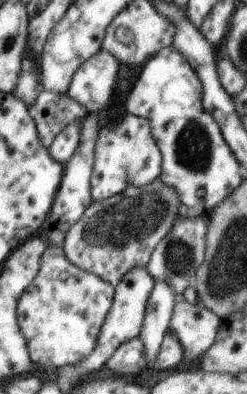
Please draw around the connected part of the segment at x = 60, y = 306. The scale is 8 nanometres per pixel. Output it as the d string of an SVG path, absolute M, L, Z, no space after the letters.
M49 244L38 275L19 297L16 308L30 359L43 368L43 374L51 376L58 367L73 364L94 350L114 294L114 286L71 264L62 247Z

